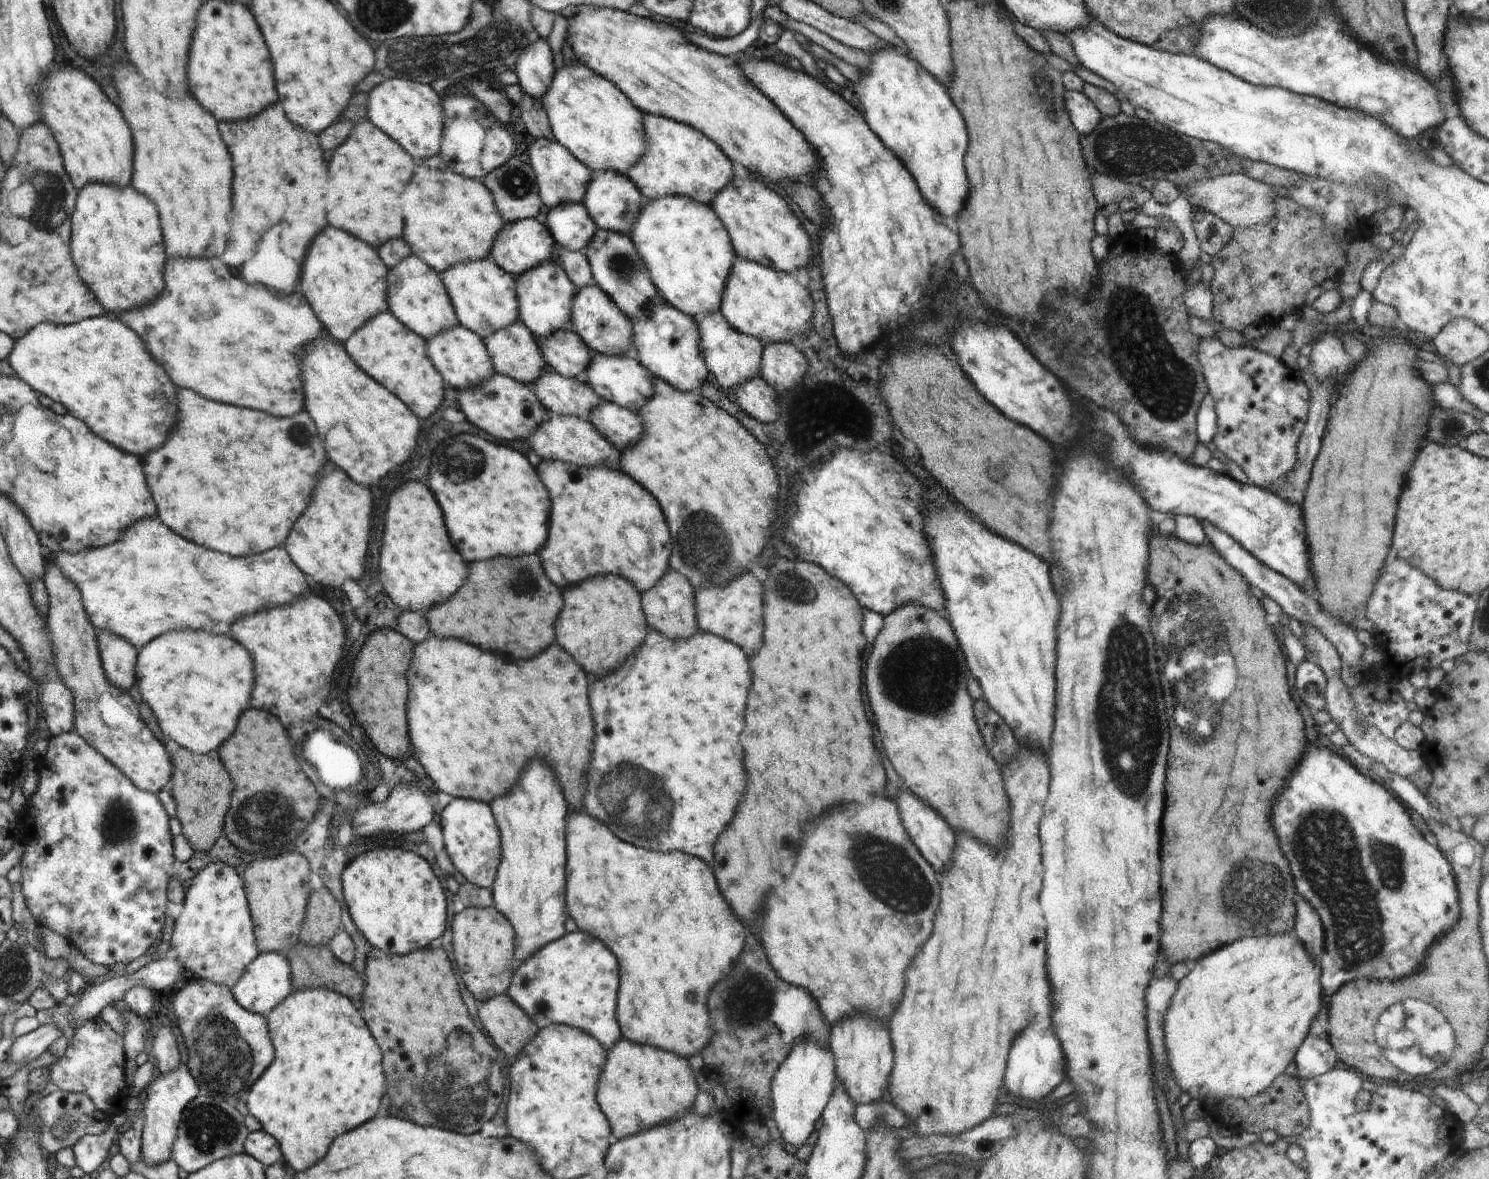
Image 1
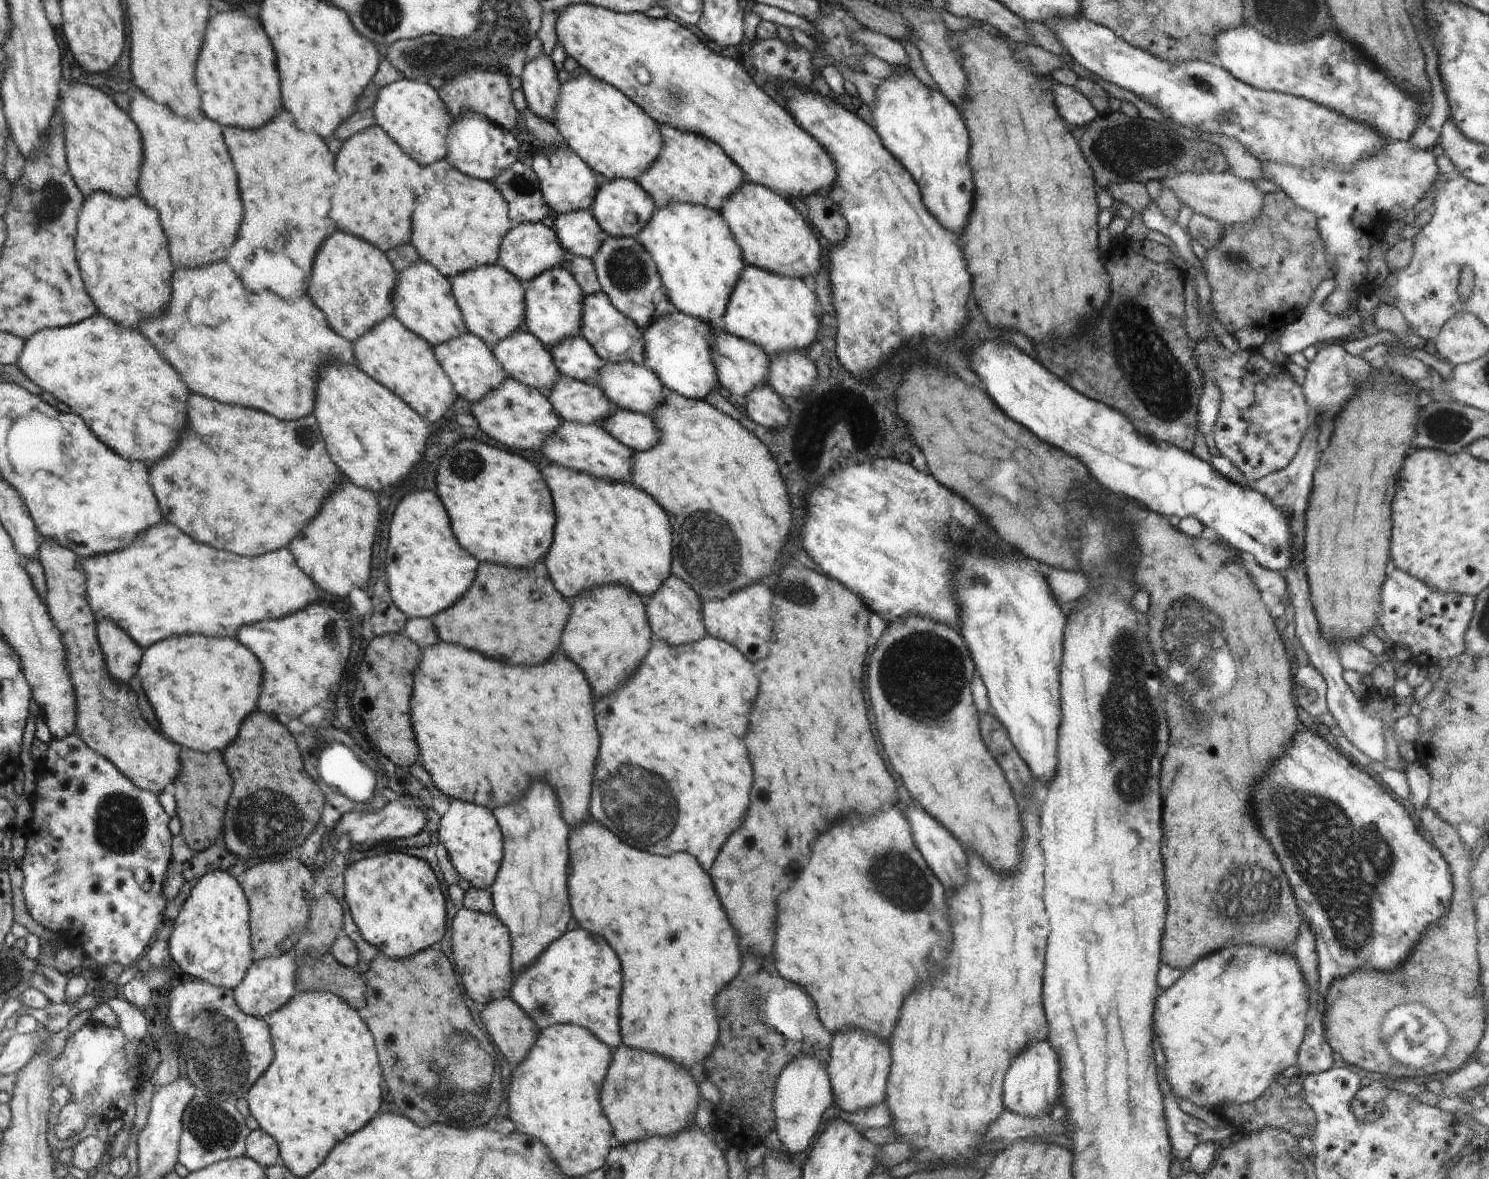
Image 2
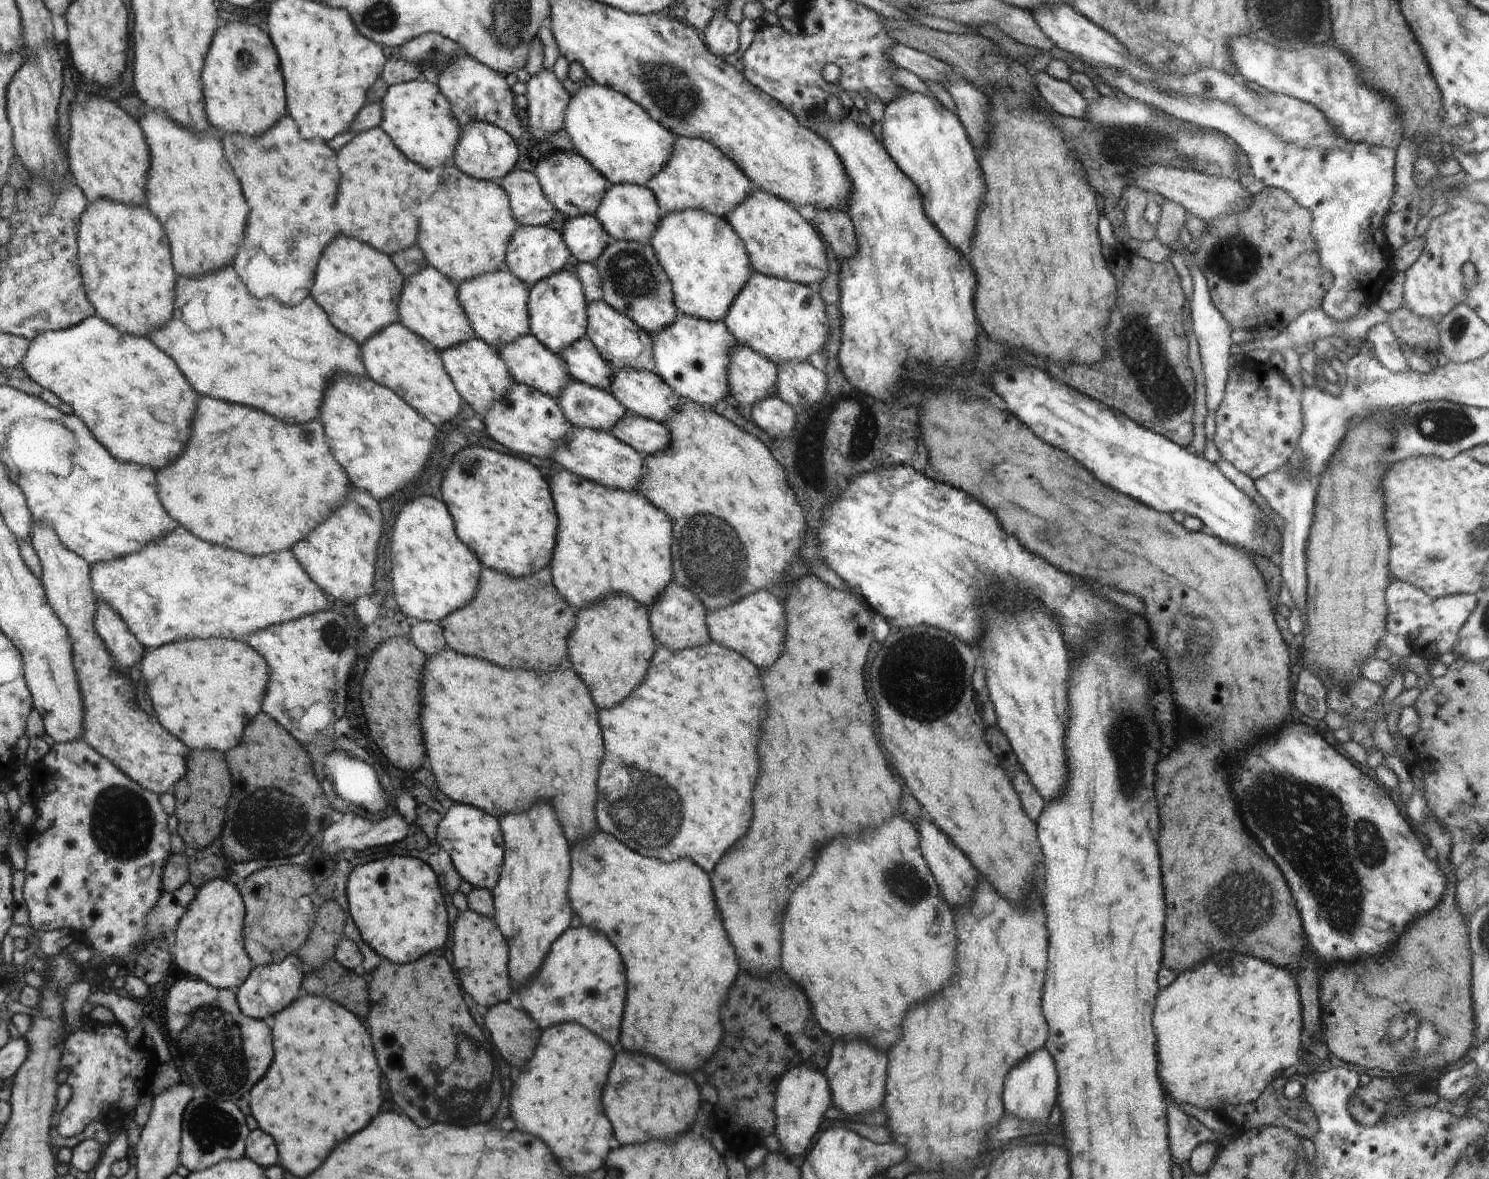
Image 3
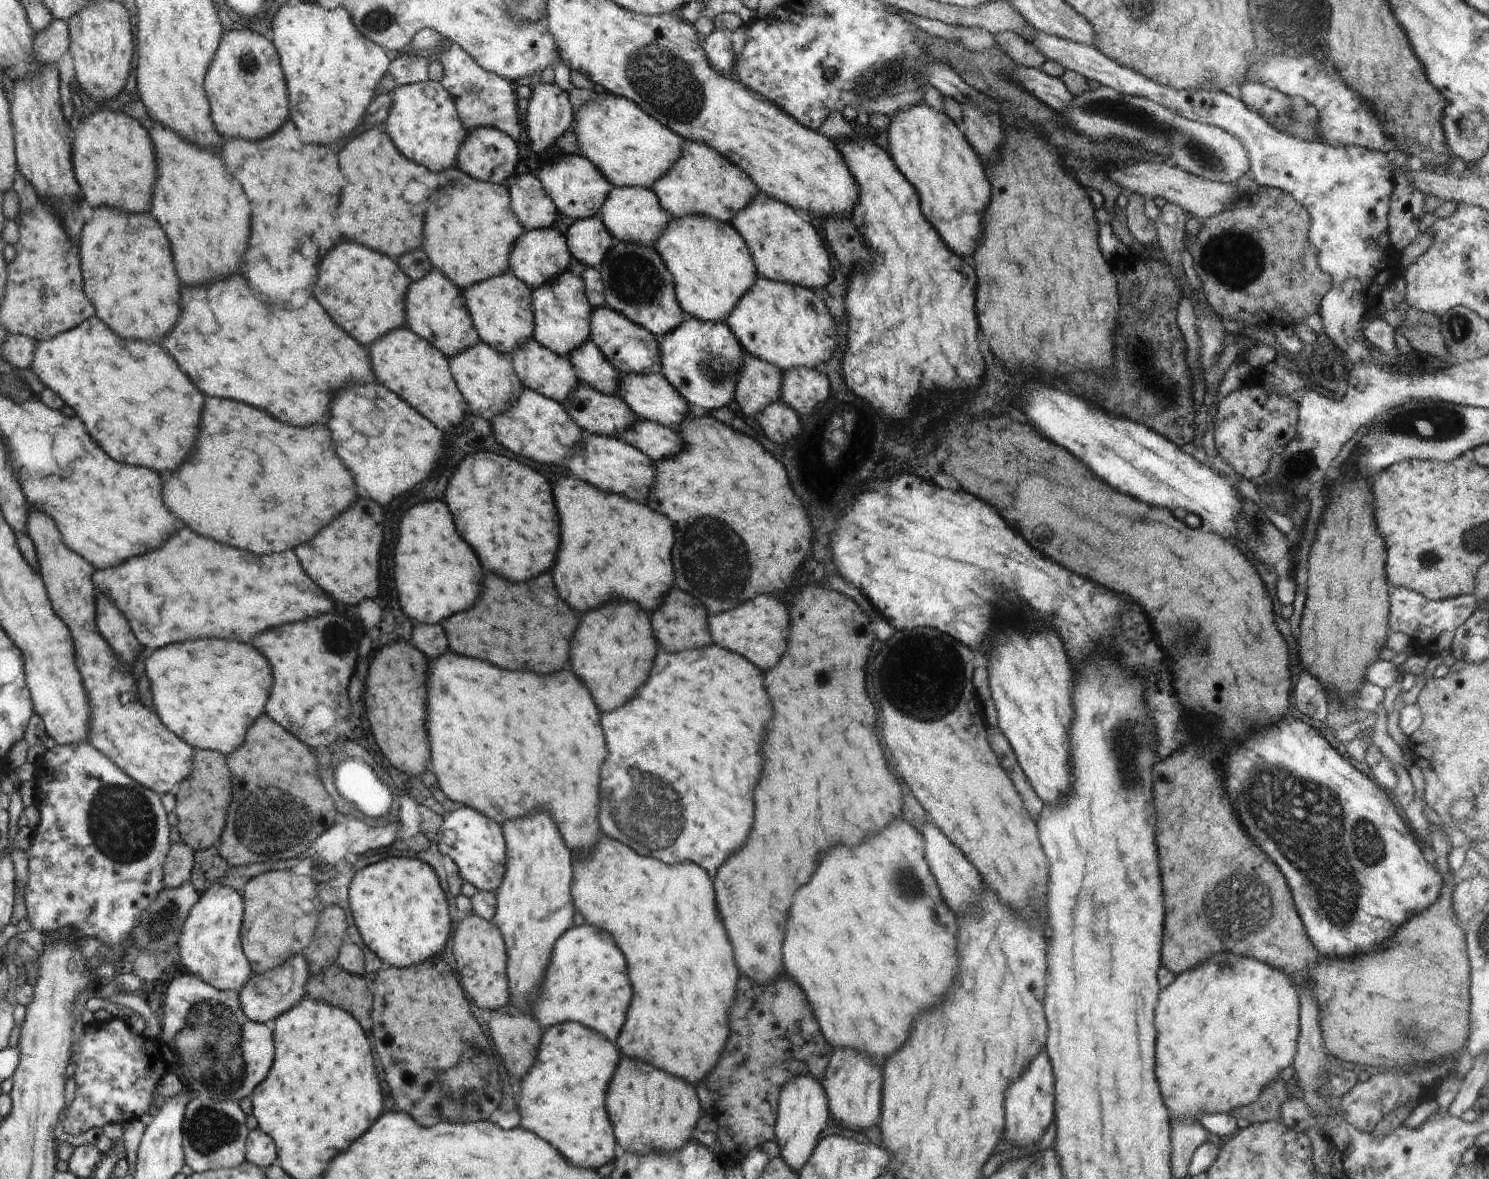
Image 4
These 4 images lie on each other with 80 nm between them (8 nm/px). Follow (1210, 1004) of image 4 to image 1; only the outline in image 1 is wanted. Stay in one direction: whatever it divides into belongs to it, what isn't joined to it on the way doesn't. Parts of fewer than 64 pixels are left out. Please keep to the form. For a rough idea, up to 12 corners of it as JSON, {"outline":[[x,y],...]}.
{"outline":[[1291,932],[1200,957],[1164,1014],[1172,1077],[1252,1098],[1322,1008]]}

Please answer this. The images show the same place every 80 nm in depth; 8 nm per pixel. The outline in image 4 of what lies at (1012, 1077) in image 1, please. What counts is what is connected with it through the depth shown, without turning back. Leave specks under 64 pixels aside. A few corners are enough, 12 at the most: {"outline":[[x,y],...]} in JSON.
{"outline":[[1048,1053],[1006,1090],[1006,1140],[1032,1148],[1055,1120]]}

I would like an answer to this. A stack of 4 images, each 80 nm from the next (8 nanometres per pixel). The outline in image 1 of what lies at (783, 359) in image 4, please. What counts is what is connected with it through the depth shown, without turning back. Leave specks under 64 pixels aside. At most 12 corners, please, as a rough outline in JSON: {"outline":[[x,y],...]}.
{"outline":[[736,257],[721,310],[762,344],[810,331],[808,288]]}

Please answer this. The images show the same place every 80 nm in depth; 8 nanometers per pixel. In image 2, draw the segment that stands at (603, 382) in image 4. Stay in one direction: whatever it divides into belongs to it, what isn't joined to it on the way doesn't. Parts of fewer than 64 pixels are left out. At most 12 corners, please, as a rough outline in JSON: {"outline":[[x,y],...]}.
{"outline":[[581,335],[550,351],[561,376],[596,385],[604,360]]}

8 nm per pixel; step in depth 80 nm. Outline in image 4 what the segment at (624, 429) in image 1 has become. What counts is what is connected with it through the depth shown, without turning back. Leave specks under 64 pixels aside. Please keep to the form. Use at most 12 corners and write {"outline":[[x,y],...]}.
{"outline":[[639,418],[619,437],[654,462],[682,450],[679,431]]}

